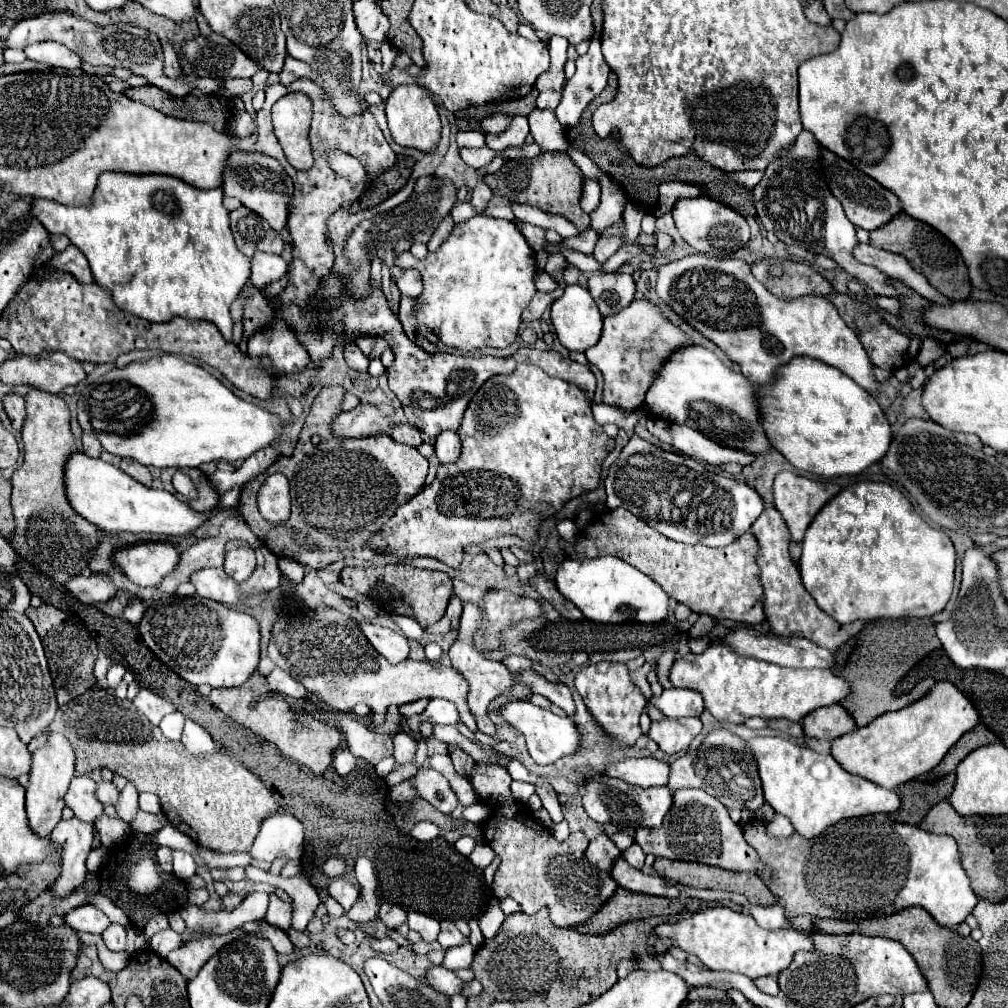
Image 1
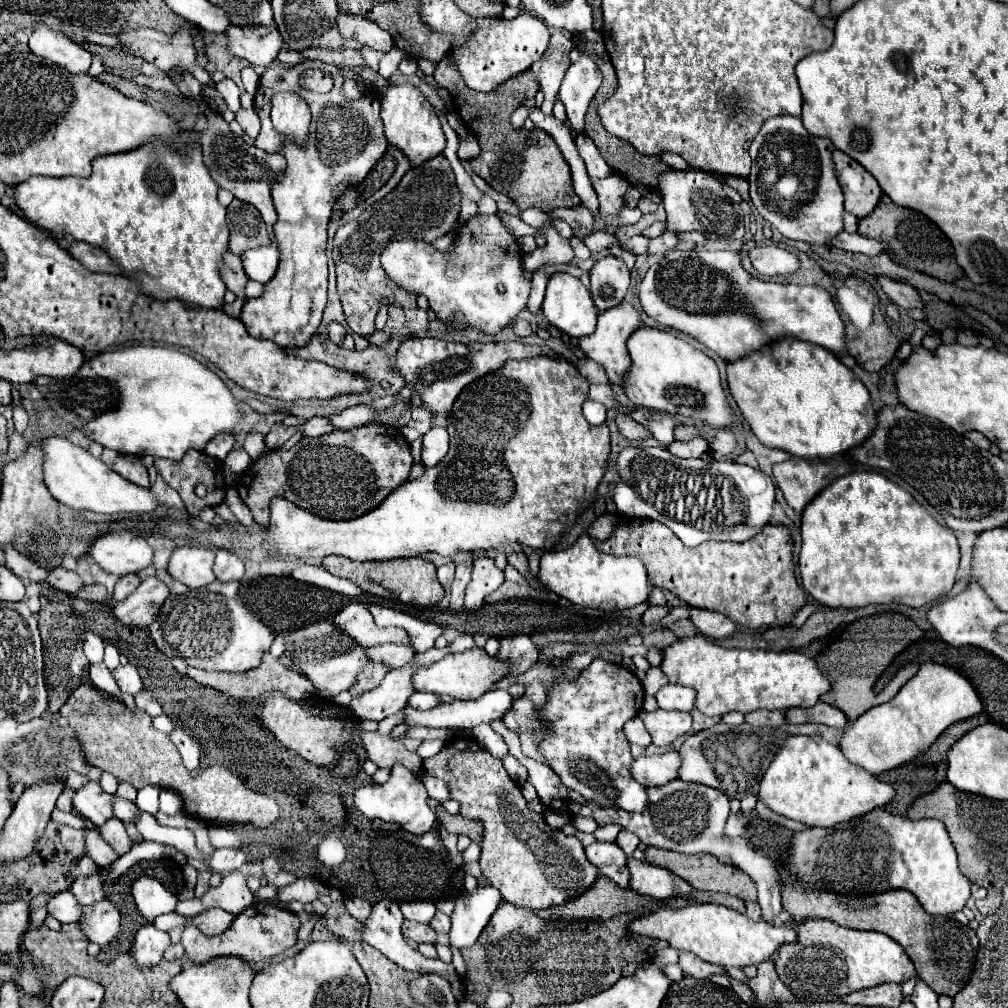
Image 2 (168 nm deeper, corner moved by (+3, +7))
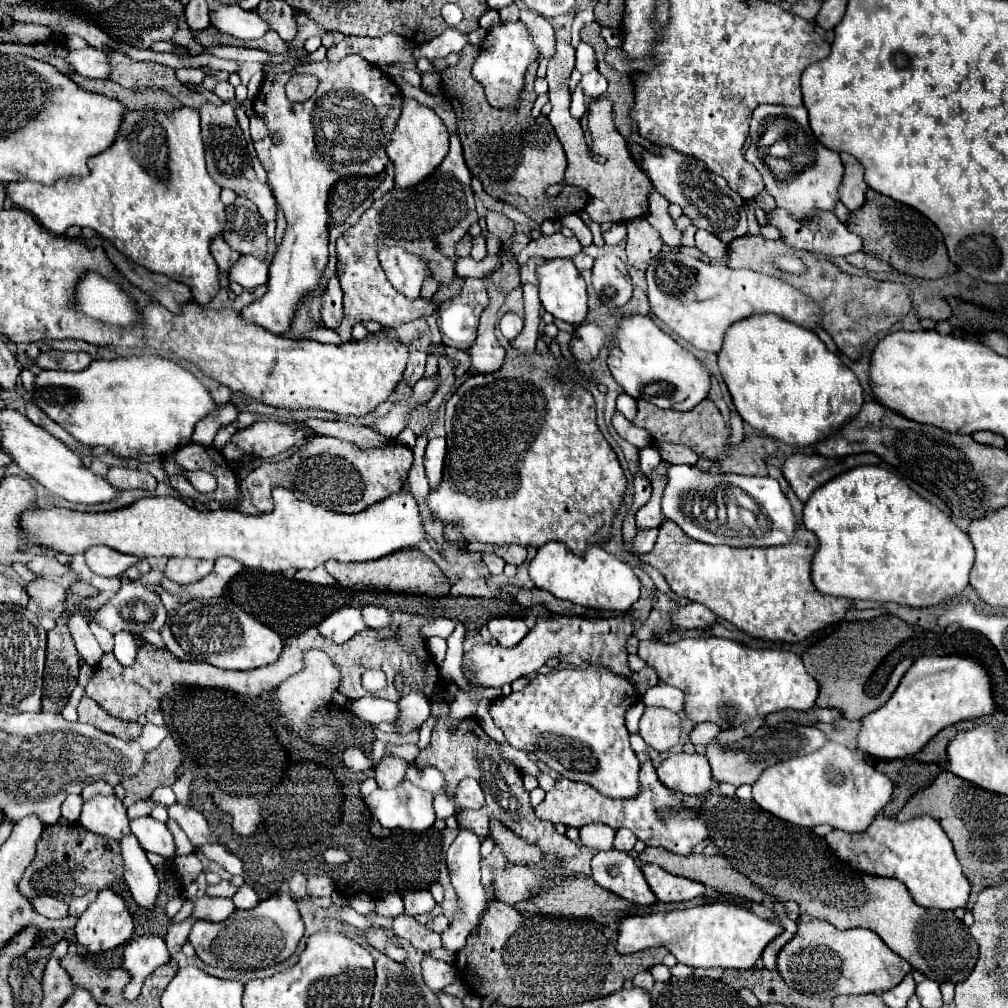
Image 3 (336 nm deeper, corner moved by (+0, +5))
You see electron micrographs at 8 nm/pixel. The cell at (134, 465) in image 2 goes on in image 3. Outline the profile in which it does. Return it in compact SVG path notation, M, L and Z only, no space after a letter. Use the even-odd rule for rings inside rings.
M109 468L107 482L113 484L117 490L129 490L129 488L143 488L143 490L155 490L157 480L149 472L133 470L133 468Z

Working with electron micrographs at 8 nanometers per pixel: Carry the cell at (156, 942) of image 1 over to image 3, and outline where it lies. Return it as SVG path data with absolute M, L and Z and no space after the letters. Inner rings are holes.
M139 936L129 940L123 956L123 968L129 972L131 982L125 986L123 996L129 1002L133 1002L139 996L145 978L153 974L155 968L167 962L169 962L169 952L165 940L157 936Z

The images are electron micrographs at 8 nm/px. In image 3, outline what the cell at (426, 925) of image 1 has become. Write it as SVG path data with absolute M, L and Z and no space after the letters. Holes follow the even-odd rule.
M429 890L423 892L407 892L405 894L405 910L415 916L415 914L429 914L433 912L433 908L437 906L437 902L433 900Z

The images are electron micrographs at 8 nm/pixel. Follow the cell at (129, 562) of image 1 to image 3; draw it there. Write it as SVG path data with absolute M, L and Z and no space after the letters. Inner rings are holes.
M91 546L85 552L85 562L87 566L105 578L113 578L113 576L121 576L129 566L133 566L139 558L137 556L129 556L129 554L121 554L117 550L111 550L107 546Z

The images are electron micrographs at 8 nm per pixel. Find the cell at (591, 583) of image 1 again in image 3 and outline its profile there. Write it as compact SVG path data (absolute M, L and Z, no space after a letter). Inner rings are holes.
M559 542L539 546L535 558L529 562L529 578L537 588L547 590L561 600L569 600L585 608L615 612L627 612L639 600L641 588L633 568L607 550L593 546L585 552L585 556L575 556L565 544Z

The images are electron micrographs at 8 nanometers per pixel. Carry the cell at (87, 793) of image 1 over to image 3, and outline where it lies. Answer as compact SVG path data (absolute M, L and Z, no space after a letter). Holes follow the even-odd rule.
M95 796L93 800L83 804L83 812L79 822L99 836L107 836L113 840L121 840L131 834L129 818L123 802L115 796Z

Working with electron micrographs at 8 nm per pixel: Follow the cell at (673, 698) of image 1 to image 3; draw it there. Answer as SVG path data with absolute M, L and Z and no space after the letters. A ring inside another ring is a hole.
M657 684L643 694L643 702L645 702L645 706L663 706L673 712L681 712L683 710L683 692L679 688L667 686L667 684Z

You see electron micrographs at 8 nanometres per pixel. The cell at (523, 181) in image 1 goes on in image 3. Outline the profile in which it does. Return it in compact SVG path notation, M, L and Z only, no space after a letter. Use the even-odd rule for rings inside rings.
M465 46L461 60L455 66L447 68L441 76L441 90L451 102L453 112L457 116L457 134L463 144L463 156L469 172L481 180L483 190L491 198L515 206L519 212L527 214L537 224L541 224L545 218L561 220L565 214L581 212L589 202L585 190L577 186L563 186L561 194L555 198L549 198L545 194L551 184L559 184L563 180L567 160L547 116L531 116L531 108L537 100L537 94L533 90L537 62L527 68L519 110L507 112L491 108L485 100L483 86L473 78L471 66L475 64L478 56L479 46Z

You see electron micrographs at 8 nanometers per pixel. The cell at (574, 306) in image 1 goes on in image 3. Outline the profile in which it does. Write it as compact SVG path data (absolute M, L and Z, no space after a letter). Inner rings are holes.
M569 258L545 260L537 266L543 308L557 320L581 324L587 314L587 286Z

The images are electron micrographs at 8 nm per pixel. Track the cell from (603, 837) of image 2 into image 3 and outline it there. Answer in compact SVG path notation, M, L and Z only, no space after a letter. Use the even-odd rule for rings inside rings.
M587 824L581 828L581 842L593 850L609 850L613 848L615 830L607 824Z

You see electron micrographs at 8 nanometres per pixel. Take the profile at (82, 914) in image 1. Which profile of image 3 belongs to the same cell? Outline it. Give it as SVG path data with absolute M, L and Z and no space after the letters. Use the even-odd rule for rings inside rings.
M37 896L35 900L31 900L31 906L33 906L39 914L43 914L43 916L47 916L47 918L57 918L57 920L65 918L65 916L67 916L67 908L69 908L65 902L55 900L53 896Z

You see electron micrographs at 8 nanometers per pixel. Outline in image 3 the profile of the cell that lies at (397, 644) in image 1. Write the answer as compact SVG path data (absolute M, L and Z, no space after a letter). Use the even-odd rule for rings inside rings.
M345 606L327 618L323 618L317 626L319 634L333 642L333 644L345 644L349 638L353 638L357 632L365 628L363 618L361 618L361 608L359 606Z

